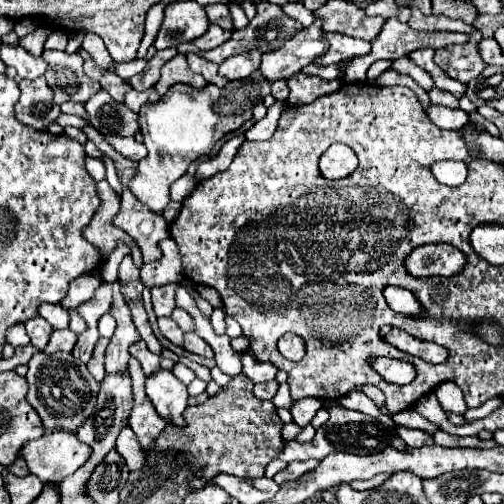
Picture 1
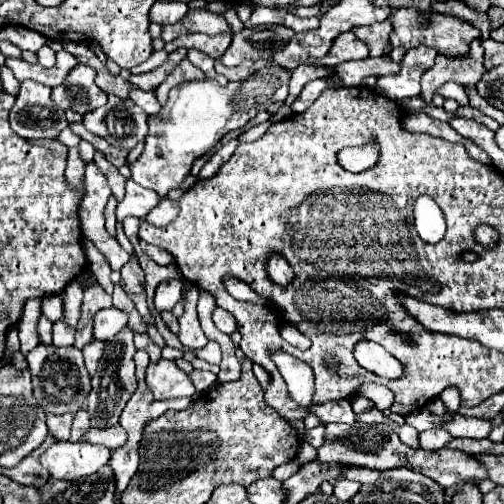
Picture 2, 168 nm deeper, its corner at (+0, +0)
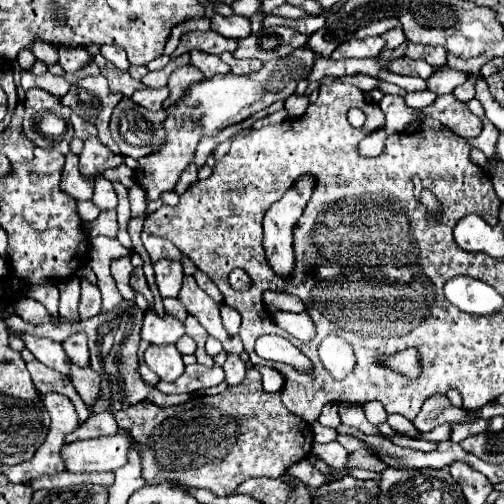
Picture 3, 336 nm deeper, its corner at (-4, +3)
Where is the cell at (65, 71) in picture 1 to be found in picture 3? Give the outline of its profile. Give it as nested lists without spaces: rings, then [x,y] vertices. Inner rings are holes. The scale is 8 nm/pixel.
[[[88,76],[84,80],[78,80],[70,92],[60,100],[64,106],[68,106],[74,114],[84,118],[86,122],[94,124],[98,128],[98,138],[102,144],[106,144],[114,154],[120,154],[120,148],[110,136],[110,116],[116,104],[124,96],[110,92],[108,82],[104,76]]]

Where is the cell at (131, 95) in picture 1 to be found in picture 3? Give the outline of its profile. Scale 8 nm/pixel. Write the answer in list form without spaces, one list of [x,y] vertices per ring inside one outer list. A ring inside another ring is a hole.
[[[144,88],[144,90],[138,90],[134,92],[132,100],[148,110],[160,110],[162,108],[162,102],[168,98],[170,90],[168,88],[158,88],[158,90],[152,90],[152,88]]]

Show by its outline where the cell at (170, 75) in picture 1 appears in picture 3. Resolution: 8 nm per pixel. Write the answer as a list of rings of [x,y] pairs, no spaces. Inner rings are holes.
[[[184,66],[184,68],[178,68],[176,72],[172,72],[172,76],[170,76],[170,80],[168,80],[168,88],[170,88],[170,96],[168,96],[168,100],[164,100],[164,104],[162,104],[162,108],[170,108],[176,100],[180,100],[184,94],[186,94],[186,90],[194,84],[194,82],[202,82],[204,80],[204,76],[202,76],[202,72],[196,68],[196,66]]]

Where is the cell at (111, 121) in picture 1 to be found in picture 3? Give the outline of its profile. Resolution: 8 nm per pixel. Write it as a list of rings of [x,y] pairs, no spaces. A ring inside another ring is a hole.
[[[122,98],[122,102],[116,106],[112,114],[110,132],[124,156],[140,160],[142,156],[156,154],[164,144],[166,140],[166,130],[162,126],[164,120],[166,110],[150,112],[134,104],[130,98]]]

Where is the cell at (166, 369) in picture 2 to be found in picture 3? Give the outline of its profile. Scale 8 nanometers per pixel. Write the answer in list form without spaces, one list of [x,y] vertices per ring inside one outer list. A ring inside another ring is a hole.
[[[150,344],[148,350],[144,352],[144,358],[146,364],[158,374],[160,380],[174,382],[184,372],[182,354],[174,344],[162,344],[162,346]]]

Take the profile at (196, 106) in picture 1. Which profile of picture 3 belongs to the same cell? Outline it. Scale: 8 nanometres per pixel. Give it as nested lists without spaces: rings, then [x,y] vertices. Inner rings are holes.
[[[304,46],[304,48],[296,48],[292,56],[266,62],[258,72],[246,76],[216,74],[210,80],[202,80],[200,84],[194,84],[188,90],[188,96],[172,104],[172,108],[168,110],[168,118],[164,122],[166,144],[162,144],[160,152],[138,160],[136,182],[140,184],[140,188],[144,188],[146,200],[158,200],[160,192],[174,190],[184,168],[190,162],[194,162],[194,150],[200,136],[214,136],[218,130],[238,124],[250,118],[252,114],[256,114],[258,110],[268,108],[272,102],[286,100],[296,90],[296,84],[308,78],[316,58],[318,54]]]

